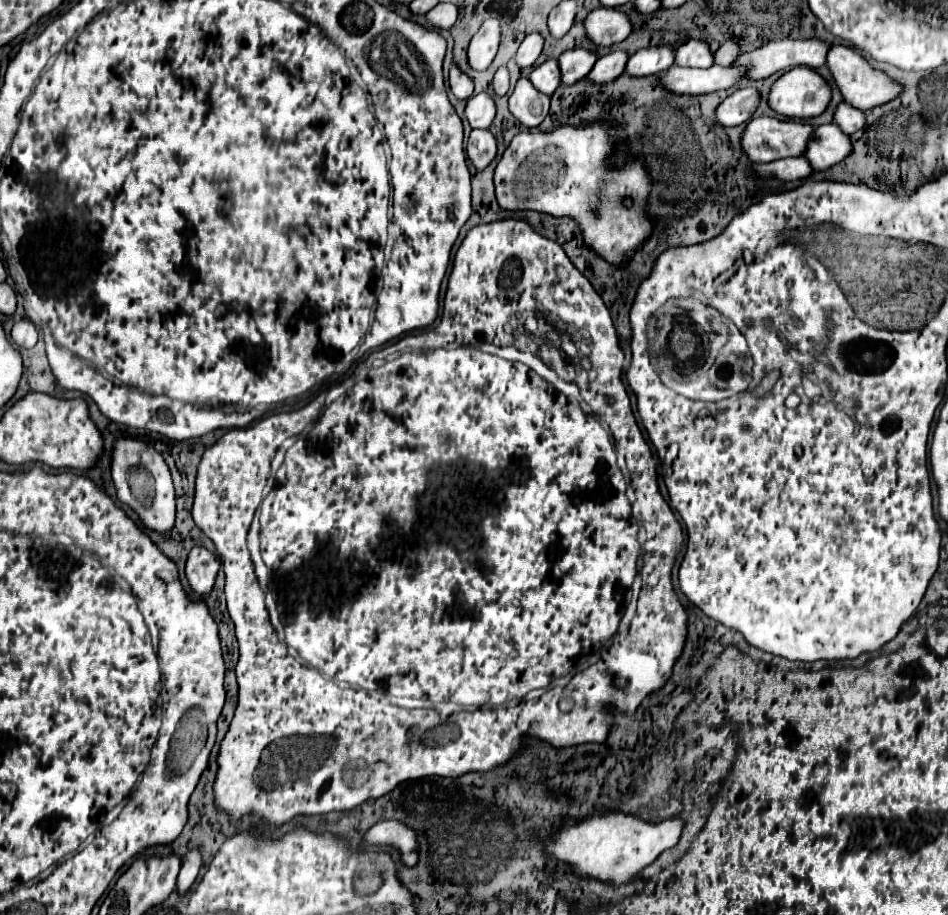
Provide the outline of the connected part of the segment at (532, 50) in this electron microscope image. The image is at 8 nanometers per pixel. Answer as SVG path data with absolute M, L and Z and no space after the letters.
M530 33L530 35L522 41L522 45L518 47L518 51L516 51L516 55L514 55L516 65L518 65L520 69L532 67L534 61L538 59L540 51L542 51L542 43L544 43L544 41L542 41L542 37L540 37L538 33Z

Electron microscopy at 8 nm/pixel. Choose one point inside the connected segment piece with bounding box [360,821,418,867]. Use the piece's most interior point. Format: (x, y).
(392, 834)

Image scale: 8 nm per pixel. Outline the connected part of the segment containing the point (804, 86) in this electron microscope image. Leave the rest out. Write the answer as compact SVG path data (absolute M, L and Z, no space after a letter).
M794 67L772 83L768 105L784 117L810 119L828 107L830 95L828 83L814 69Z

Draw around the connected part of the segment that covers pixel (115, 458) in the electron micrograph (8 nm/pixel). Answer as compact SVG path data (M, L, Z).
M120 439L114 445L114 453L112 453L112 479L116 485L118 499L126 503L140 517L146 529L158 531L162 535L172 533L176 523L174 485L170 477L170 469L158 451L134 439Z

